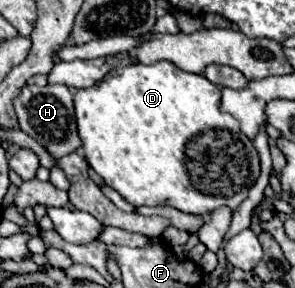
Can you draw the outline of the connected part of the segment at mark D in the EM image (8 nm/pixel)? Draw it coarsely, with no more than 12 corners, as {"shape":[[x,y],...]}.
{"shape":[[170,61],[76,89],[132,205],[236,209],[260,175],[220,89]]}

